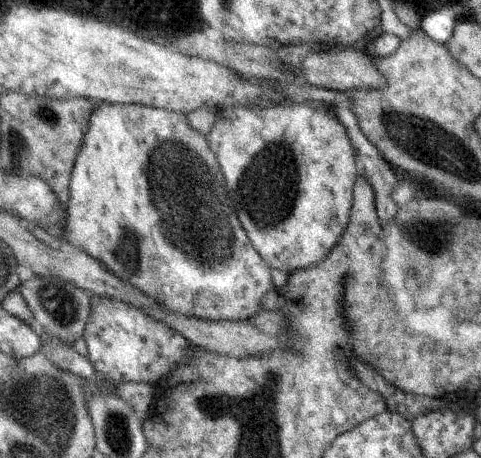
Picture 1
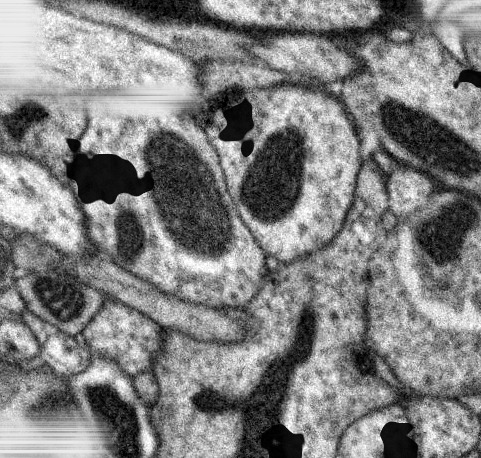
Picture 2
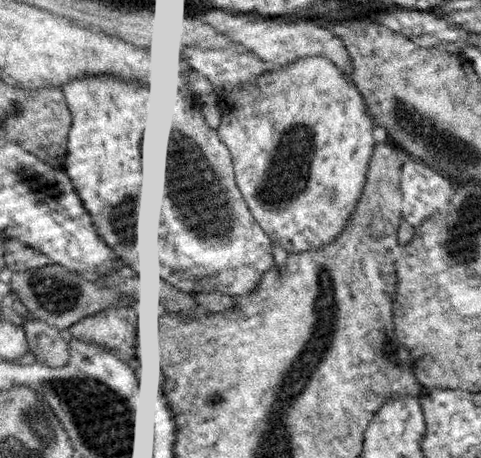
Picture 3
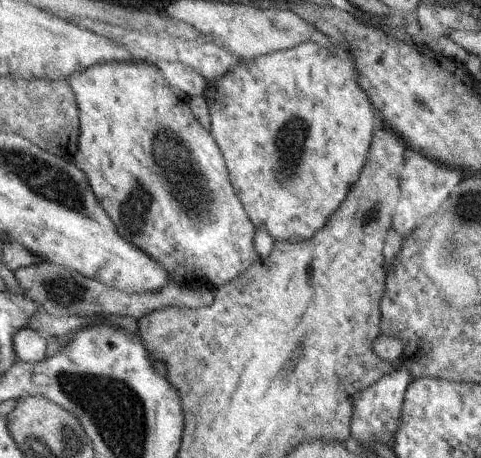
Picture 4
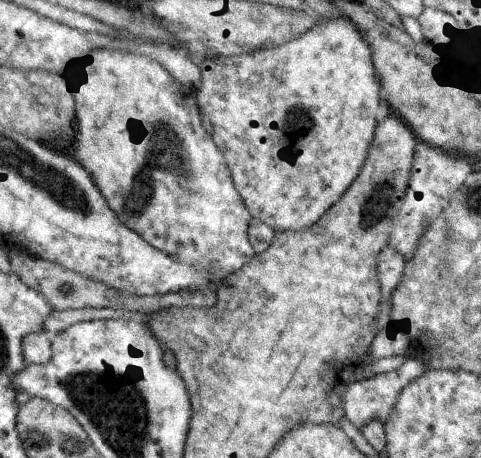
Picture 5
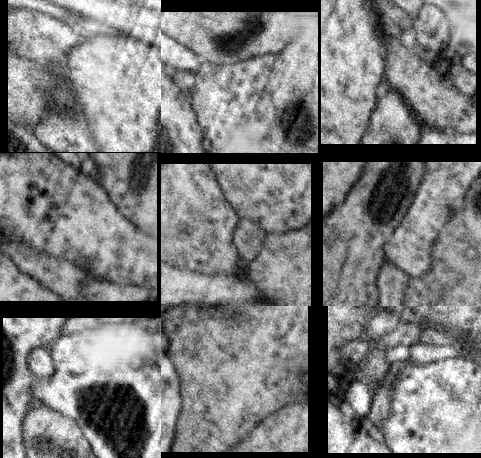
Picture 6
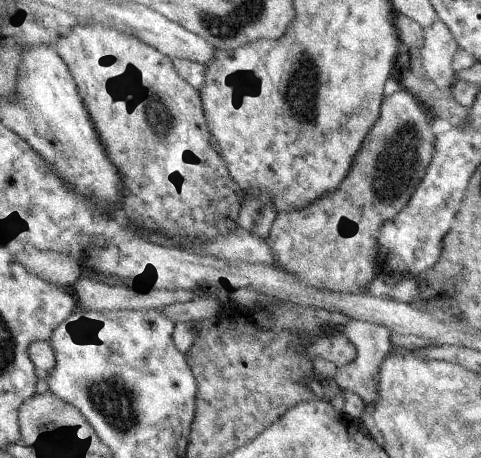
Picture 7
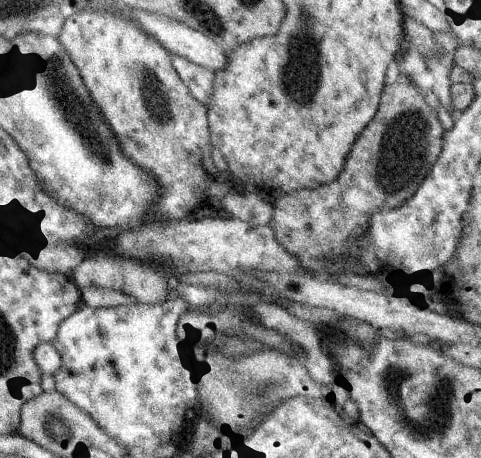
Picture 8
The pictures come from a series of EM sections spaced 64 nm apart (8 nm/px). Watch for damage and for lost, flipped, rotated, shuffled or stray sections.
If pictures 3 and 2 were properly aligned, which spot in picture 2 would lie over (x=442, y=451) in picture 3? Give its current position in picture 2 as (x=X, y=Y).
(x=424, y=449)

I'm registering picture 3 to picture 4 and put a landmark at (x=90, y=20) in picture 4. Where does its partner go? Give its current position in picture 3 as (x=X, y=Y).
(x=75, y=19)

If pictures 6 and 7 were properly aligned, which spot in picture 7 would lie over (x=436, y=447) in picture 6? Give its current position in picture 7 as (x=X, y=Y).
(x=429, y=452)

